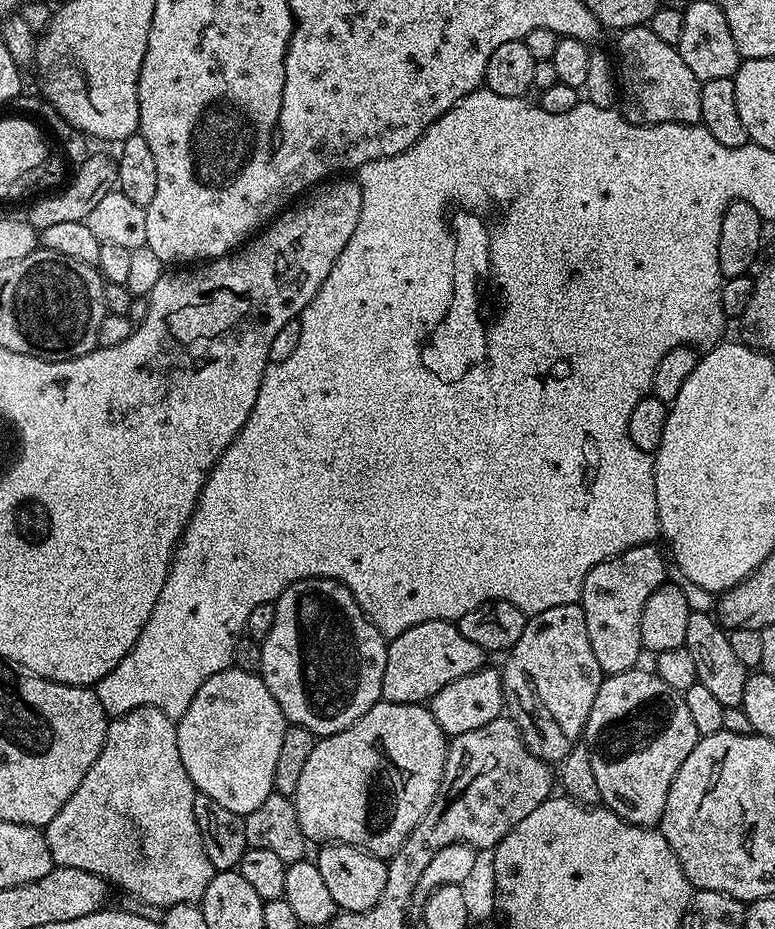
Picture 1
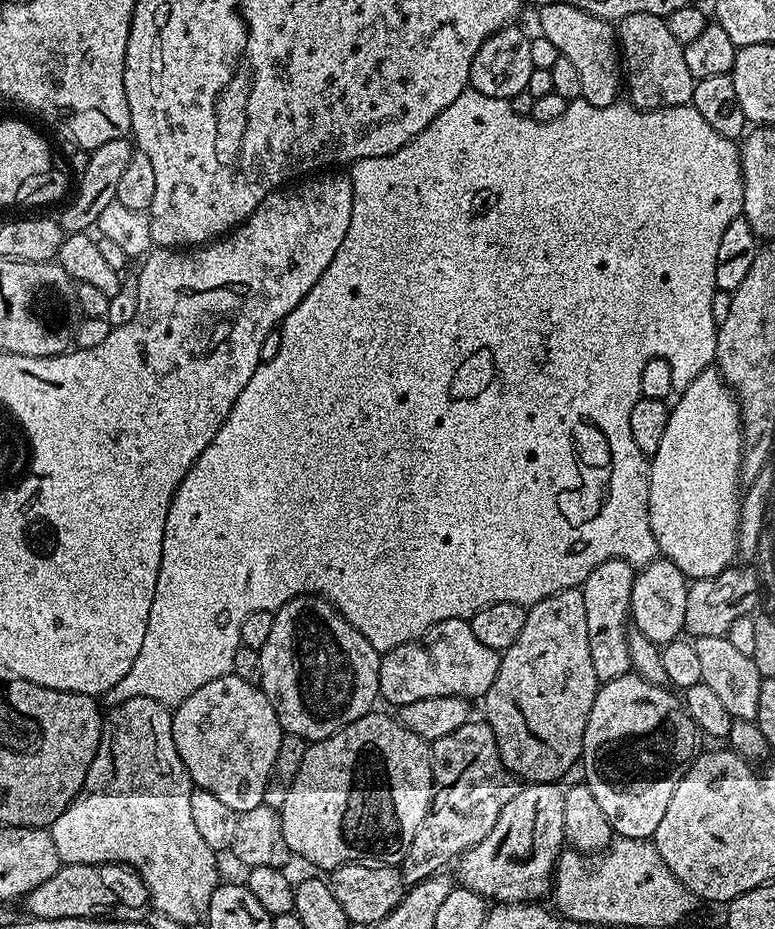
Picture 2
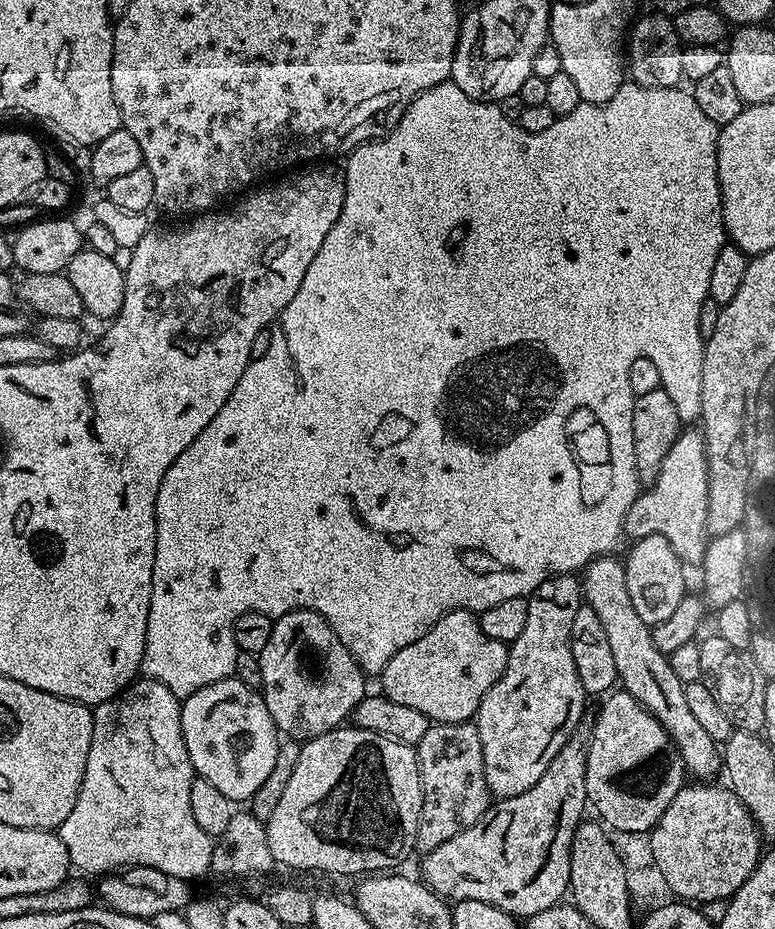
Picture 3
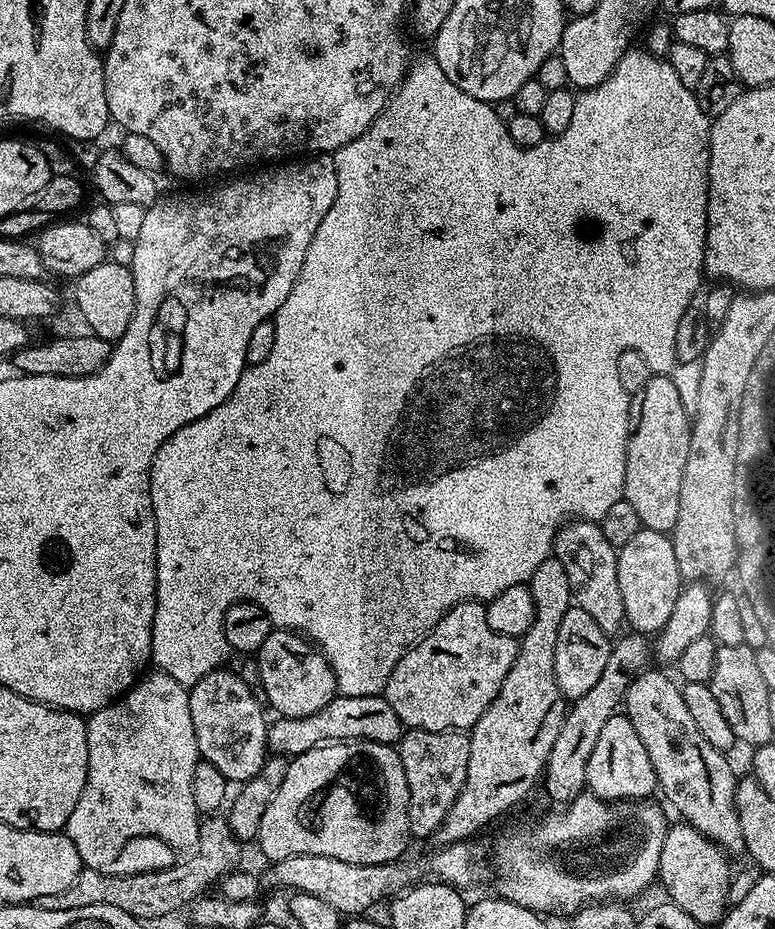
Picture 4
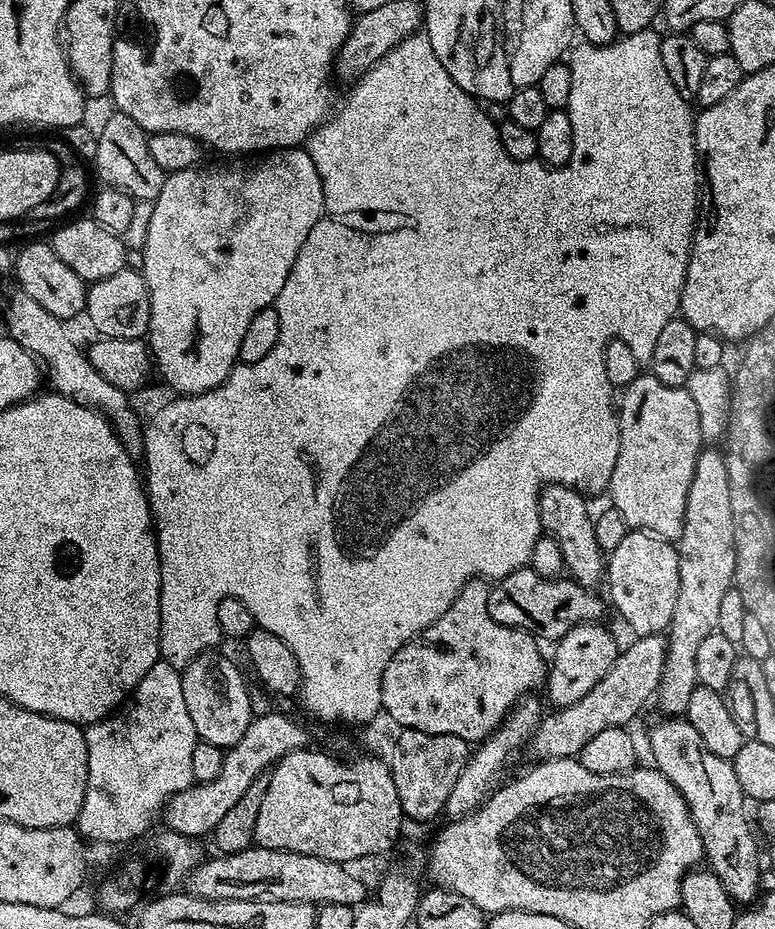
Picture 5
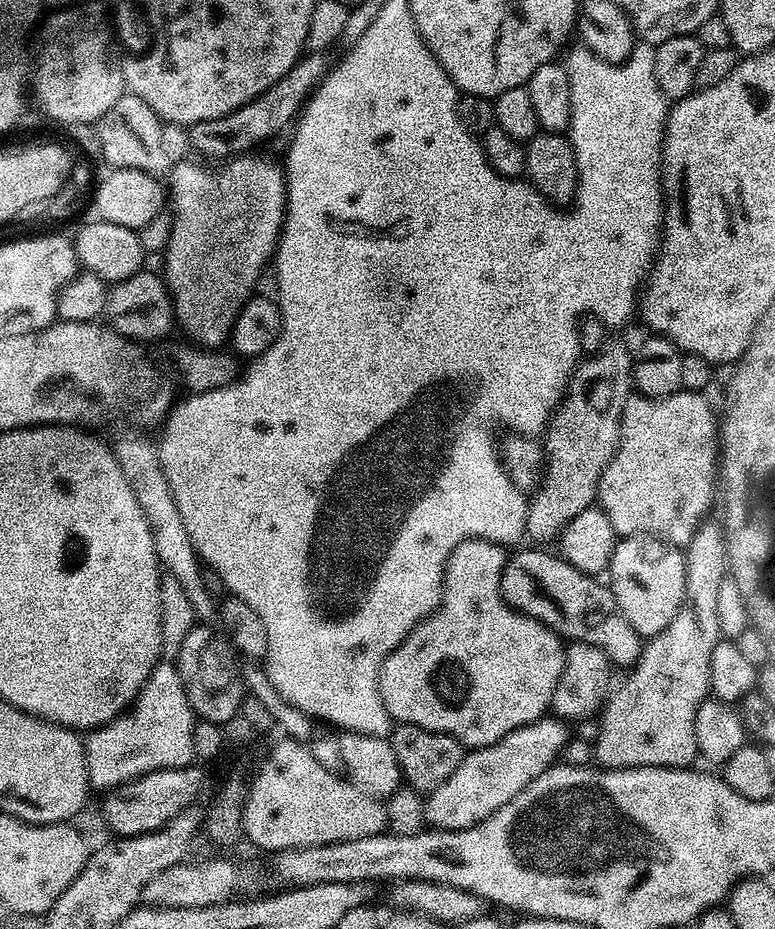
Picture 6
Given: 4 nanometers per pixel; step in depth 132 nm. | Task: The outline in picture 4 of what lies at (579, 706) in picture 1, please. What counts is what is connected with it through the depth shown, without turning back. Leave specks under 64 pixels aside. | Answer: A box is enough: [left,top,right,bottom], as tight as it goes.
[430,558,574,846]

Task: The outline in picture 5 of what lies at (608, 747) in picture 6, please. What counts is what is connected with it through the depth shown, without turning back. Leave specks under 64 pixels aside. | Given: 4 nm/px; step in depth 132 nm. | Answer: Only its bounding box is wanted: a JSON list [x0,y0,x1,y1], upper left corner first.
[660,451,736,714]

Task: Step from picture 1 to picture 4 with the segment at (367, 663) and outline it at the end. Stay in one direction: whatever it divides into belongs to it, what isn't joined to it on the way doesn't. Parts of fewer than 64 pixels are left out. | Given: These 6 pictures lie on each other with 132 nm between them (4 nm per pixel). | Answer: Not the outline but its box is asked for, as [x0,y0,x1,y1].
[254,628,338,718]

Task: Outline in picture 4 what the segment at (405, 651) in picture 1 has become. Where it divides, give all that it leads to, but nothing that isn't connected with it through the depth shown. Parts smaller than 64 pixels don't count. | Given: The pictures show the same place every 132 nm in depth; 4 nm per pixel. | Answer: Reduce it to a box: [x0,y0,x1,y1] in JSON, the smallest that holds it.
[382,600,517,732]

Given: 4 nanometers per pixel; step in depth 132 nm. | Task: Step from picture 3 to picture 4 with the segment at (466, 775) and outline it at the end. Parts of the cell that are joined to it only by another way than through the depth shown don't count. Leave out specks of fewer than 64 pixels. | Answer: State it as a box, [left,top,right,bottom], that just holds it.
[398,728,470,837]

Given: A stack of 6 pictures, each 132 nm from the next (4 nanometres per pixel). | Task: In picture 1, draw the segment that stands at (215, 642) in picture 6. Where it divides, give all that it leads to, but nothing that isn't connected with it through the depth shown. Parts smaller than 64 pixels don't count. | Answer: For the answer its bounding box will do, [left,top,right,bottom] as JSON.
[175,666,286,816]

